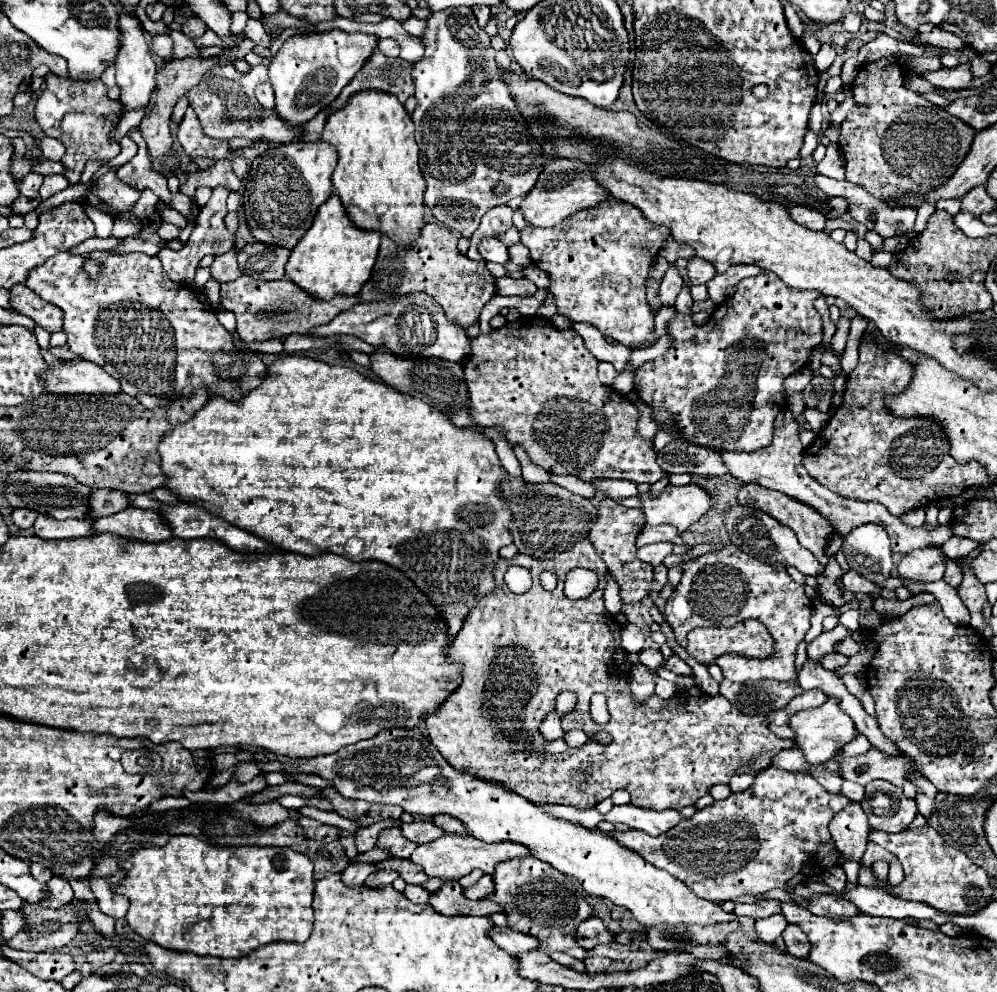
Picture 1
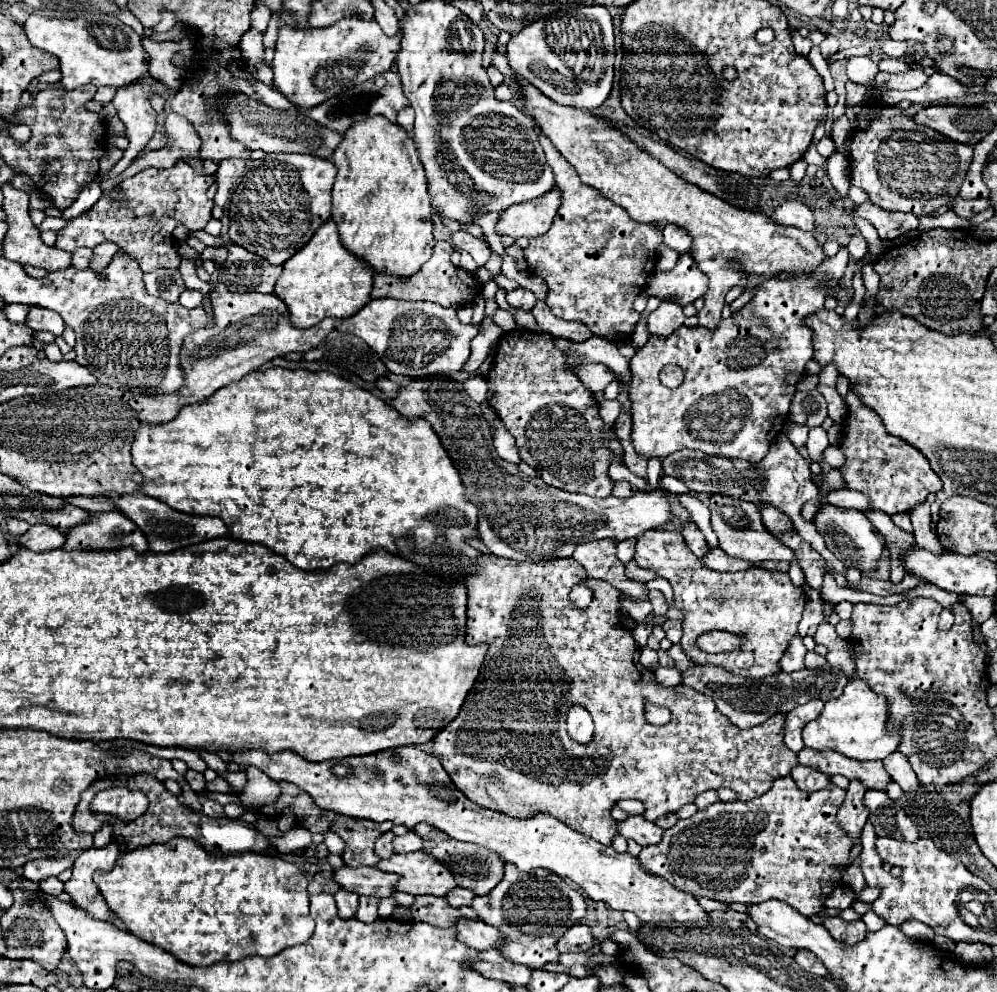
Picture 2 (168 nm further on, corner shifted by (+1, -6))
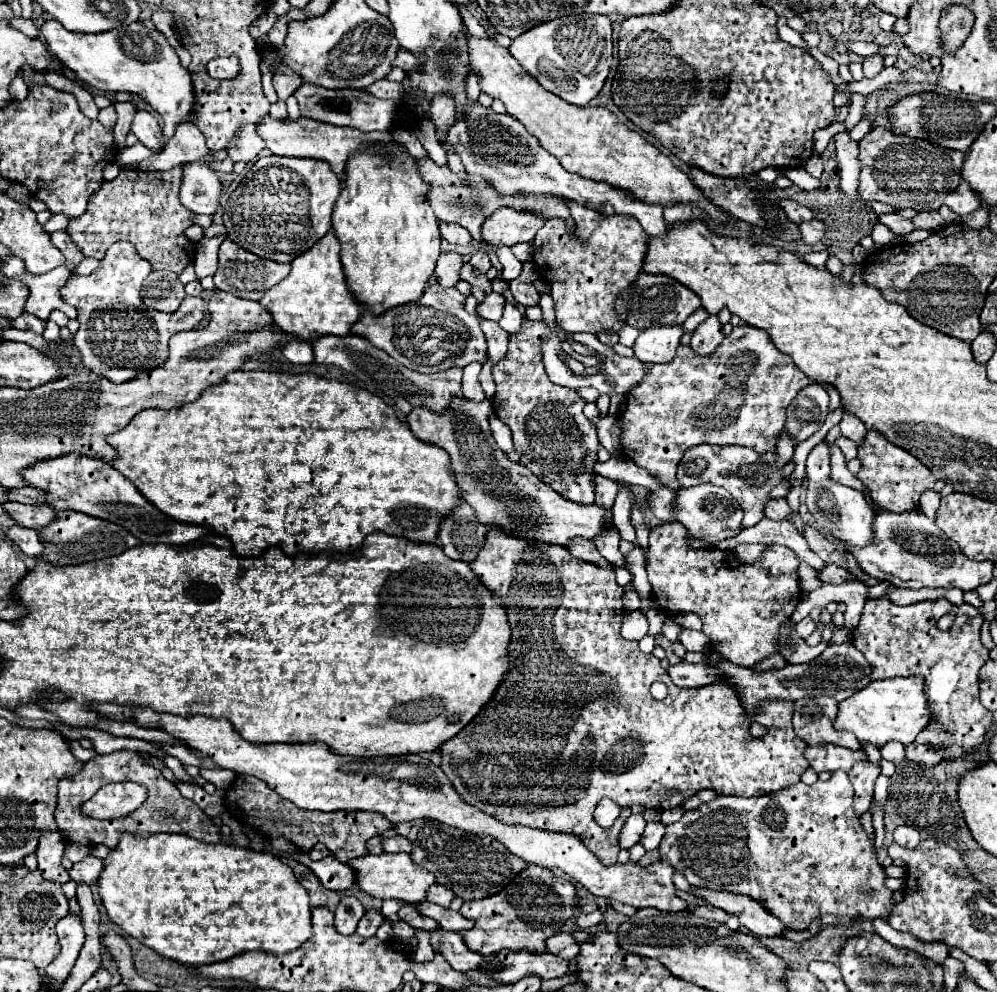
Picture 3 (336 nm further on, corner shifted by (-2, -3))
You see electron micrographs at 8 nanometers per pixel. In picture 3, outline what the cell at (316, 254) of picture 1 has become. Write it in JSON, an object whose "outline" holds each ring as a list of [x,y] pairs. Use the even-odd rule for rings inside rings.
{"outline":[[[333,231],[321,237],[305,255],[293,259],[291,273],[271,287],[261,303],[273,315],[281,331],[293,333],[305,341],[319,339],[321,335],[347,335],[349,327],[363,315],[363,305],[347,285],[339,259],[339,239]]]}

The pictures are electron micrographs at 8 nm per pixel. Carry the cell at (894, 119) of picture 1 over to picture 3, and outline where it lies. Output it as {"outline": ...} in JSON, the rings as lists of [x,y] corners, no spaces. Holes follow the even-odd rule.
{"outline":[[[875,127],[871,133],[867,133],[861,141],[859,141],[859,149],[861,149],[861,183],[859,183],[859,195],[863,201],[883,201],[889,203],[895,209],[917,209],[917,211],[935,211],[943,205],[945,195],[949,195],[949,191],[957,189],[963,183],[961,177],[961,167],[965,161],[965,153],[963,151],[951,151],[939,145],[931,145],[931,141],[923,141],[923,139],[913,139],[907,135],[895,135],[891,129],[885,127]]]}

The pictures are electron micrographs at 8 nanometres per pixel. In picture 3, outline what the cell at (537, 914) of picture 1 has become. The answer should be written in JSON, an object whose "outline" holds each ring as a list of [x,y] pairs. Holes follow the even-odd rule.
{"outline":[[[527,865],[503,891],[463,903],[461,915],[477,923],[473,931],[465,931],[463,939],[469,949],[481,955],[497,955],[503,949],[527,949],[541,953],[545,951],[545,941],[555,935],[567,919],[579,913],[577,903],[579,895],[571,881],[555,877],[549,869]]]}

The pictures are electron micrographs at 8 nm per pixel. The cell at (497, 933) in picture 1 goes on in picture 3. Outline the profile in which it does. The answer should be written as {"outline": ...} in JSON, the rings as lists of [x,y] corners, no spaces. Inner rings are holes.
{"outline":[[[429,901],[417,903],[417,909],[421,909],[425,917],[435,919],[439,923],[439,927],[443,927],[445,931],[451,931],[451,933],[463,933],[463,931],[475,927],[475,921],[463,917],[461,913],[451,911],[451,909],[445,909],[441,905],[433,905]]]}

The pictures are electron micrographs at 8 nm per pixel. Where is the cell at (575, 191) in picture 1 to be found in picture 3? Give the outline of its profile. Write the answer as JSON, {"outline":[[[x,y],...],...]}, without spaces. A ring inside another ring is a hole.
{"outline":[[[499,207],[491,217],[485,219],[481,233],[483,233],[483,241],[495,247],[501,247],[501,245],[511,247],[517,243],[531,241],[543,223],[545,219],[531,211]]]}

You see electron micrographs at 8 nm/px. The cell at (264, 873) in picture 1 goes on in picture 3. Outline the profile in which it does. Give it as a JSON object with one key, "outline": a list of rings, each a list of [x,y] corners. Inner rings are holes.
{"outline":[[[155,833],[147,839],[143,837],[133,837],[133,835],[123,835],[119,845],[109,851],[109,855],[103,859],[103,871],[97,881],[101,901],[107,909],[107,915],[113,923],[117,923],[125,933],[141,941],[143,945],[151,947],[165,959],[173,959],[183,965],[209,965],[217,961],[225,961],[237,953],[247,953],[247,951],[265,951],[273,955],[285,955],[293,949],[297,949],[301,943],[305,943],[313,935],[313,925],[311,925],[311,903],[305,887],[297,881],[295,873],[291,867],[279,861],[277,855],[265,853],[265,851],[253,851],[253,849],[243,849],[235,845],[209,845],[201,843],[189,835],[175,835],[175,833]]]}

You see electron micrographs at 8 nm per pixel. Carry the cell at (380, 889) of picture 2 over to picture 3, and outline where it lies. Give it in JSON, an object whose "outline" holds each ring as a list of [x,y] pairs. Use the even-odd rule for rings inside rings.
{"outline":[[[285,853],[285,855],[305,863],[319,877],[323,887],[327,887],[327,889],[345,891],[345,889],[351,889],[357,883],[357,875],[355,875],[353,867],[333,859],[333,855],[329,855],[329,857],[321,859],[321,861],[311,861],[309,855],[305,855],[305,853],[293,853],[293,855]]]}

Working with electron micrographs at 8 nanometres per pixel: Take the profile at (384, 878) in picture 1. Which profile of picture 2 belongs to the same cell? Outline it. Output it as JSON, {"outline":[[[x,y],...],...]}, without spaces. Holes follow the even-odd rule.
{"outline":[[[362,896],[360,898],[360,906],[358,906],[358,912],[356,912],[356,918],[360,920],[360,922],[366,922],[366,924],[370,924],[370,922],[374,922],[376,918],[378,918],[378,898],[374,898],[374,896]]]}

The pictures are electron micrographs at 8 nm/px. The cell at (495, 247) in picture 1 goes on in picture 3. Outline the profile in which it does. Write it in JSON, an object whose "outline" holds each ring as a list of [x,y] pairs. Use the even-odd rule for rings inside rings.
{"outline":[[[439,223],[439,229],[441,229],[441,237],[447,239],[449,243],[455,243],[455,245],[461,245],[461,247],[469,247],[473,243],[471,233],[465,227],[461,227],[461,225]]]}

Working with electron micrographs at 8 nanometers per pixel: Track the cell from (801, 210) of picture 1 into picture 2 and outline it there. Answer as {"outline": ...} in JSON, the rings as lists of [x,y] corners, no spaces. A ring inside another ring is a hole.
{"outline":[[[790,200],[790,202],[780,204],[774,210],[774,216],[772,218],[774,218],[774,222],[778,222],[782,226],[796,226],[796,228],[808,230],[808,232],[814,230],[812,210],[806,204],[796,202],[796,200]]]}

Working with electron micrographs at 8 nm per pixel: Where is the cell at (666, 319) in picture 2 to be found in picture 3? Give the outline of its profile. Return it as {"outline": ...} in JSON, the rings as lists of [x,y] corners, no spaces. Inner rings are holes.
{"outline":[[[653,325],[641,331],[633,351],[643,363],[671,363],[683,337],[683,325]]]}

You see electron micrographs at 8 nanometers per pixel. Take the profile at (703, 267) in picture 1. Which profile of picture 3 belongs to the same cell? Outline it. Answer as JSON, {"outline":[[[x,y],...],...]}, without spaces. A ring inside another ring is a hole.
{"outline":[[[641,273],[637,277],[637,283],[633,283],[629,291],[623,291],[623,295],[617,299],[619,319],[625,319],[629,325],[635,325],[639,329],[651,327],[651,323],[683,323],[697,307],[701,307],[701,299],[697,293],[689,291],[689,287],[669,275],[651,273]]]}

